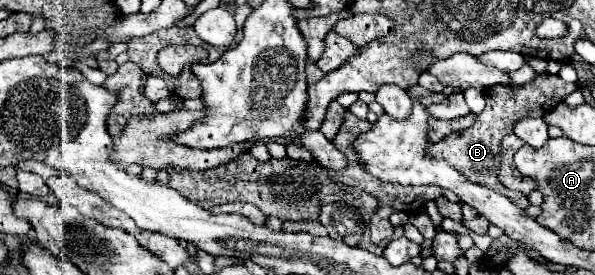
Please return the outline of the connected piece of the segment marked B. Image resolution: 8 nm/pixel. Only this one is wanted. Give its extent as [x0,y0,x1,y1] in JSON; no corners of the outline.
[430,74,578,208]

